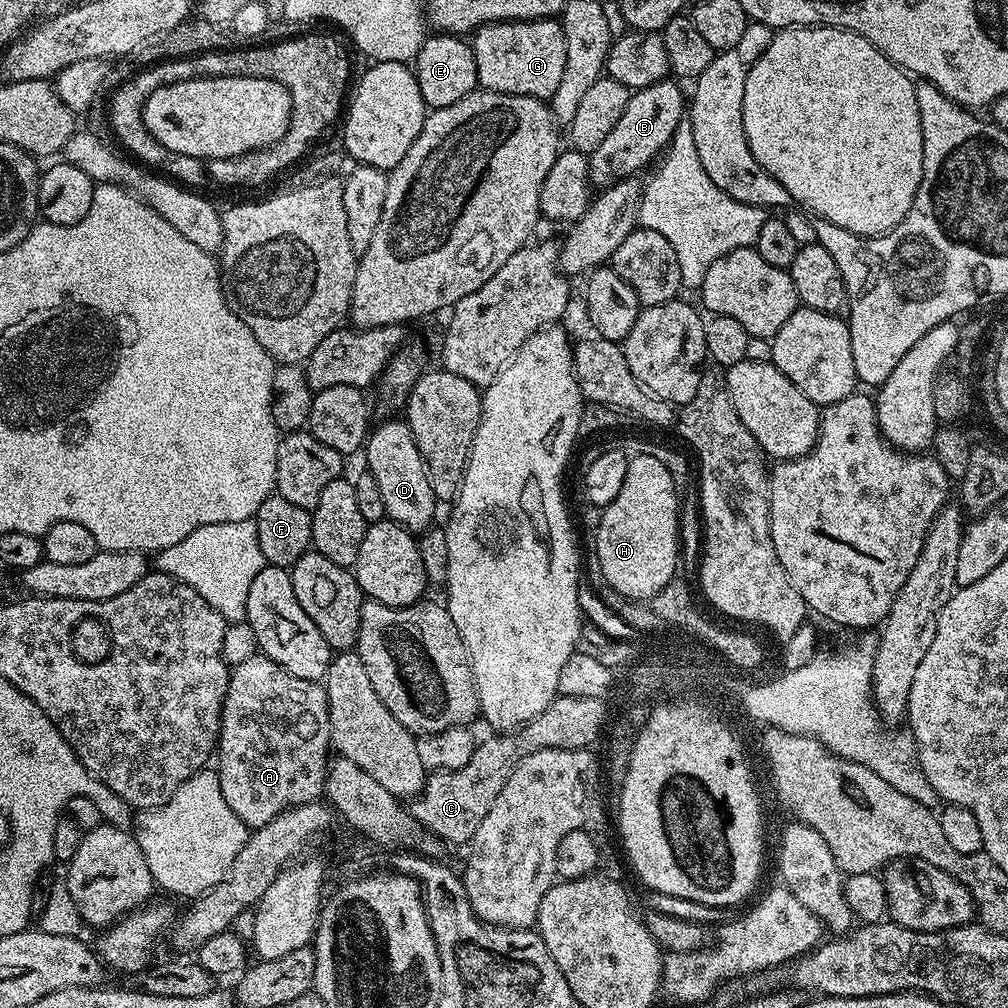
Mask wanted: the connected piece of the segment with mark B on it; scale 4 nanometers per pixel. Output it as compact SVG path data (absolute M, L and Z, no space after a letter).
M665 78L654 86L641 88L629 95L626 110L622 118L618 118L614 130L606 134L606 142L602 142L602 146L595 148L588 156L588 173L597 189L610 188L620 180L640 174L636 172L642 171L648 163L651 165L672 143L676 127L686 116L686 92L679 86L675 79Z

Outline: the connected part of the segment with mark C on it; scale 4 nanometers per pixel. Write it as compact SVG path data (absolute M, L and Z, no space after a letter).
M557 695L538 718L534 718L523 728L511 734L492 734L489 740L481 739L477 743L474 754L466 766L449 772L433 772L425 779L424 788L419 796L411 801L410 811L420 827L439 836L441 841L463 845L471 841L474 830L482 826L482 818L490 814L490 806L494 806L494 798L502 786L506 786L506 778L530 754L543 748L561 748L562 750L591 749L592 743L605 731L604 700L594 698L570 698Z

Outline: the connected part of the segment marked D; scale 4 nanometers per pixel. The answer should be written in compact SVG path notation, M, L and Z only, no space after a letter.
M403 419L388 420L371 429L366 441L368 452L367 471L372 473L374 482L378 482L378 491L382 494L382 502L386 505L385 517L401 524L413 534L423 534L433 527L438 501L430 486L428 468L424 464L422 454L418 454L418 446L414 442L414 434Z

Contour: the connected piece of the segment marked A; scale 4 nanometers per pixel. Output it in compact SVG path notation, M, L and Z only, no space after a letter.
M263 654L246 658L246 662L231 669L224 695L224 709L220 712L218 775L230 810L234 810L234 814L238 814L238 818L242 818L250 830L266 826L274 822L278 814L319 801L325 795L324 783L328 777L328 752L331 748L328 695L323 683L294 678L294 674Z

